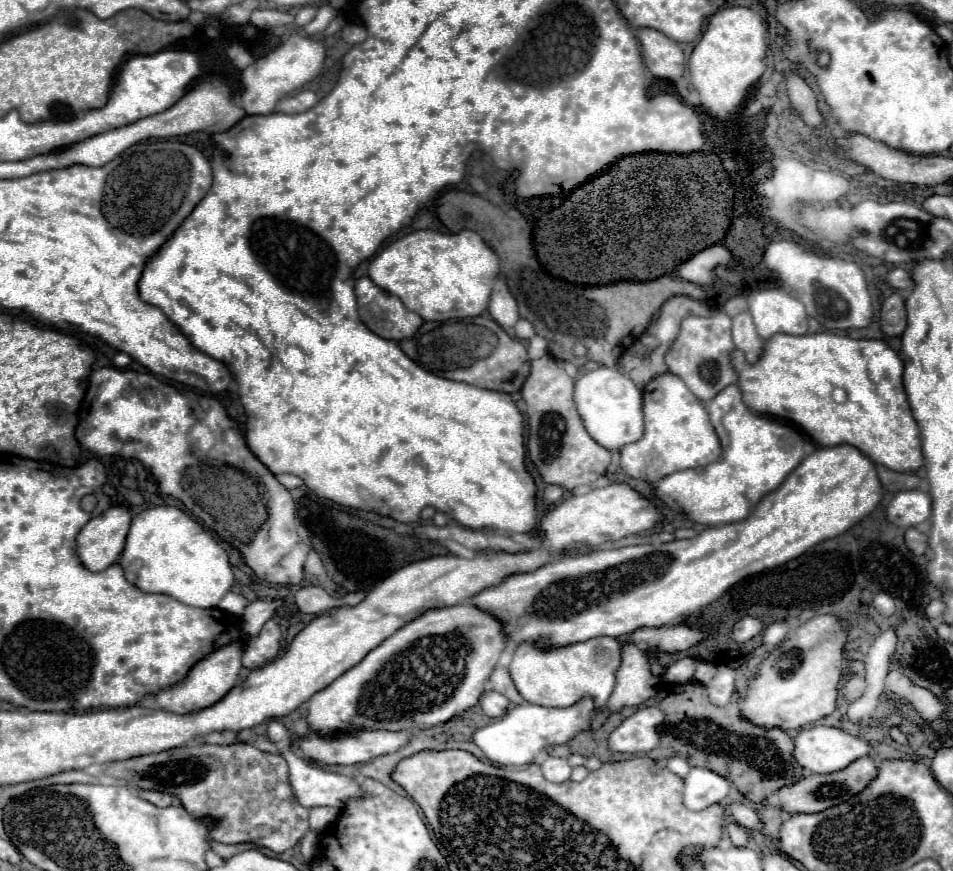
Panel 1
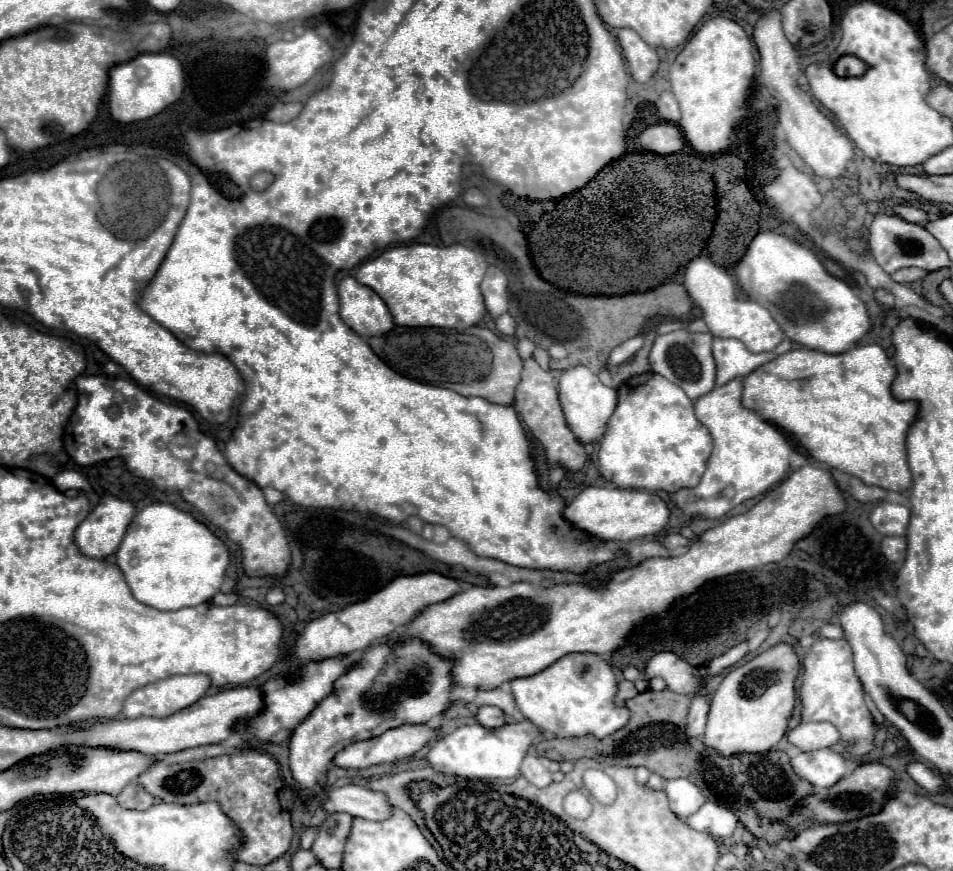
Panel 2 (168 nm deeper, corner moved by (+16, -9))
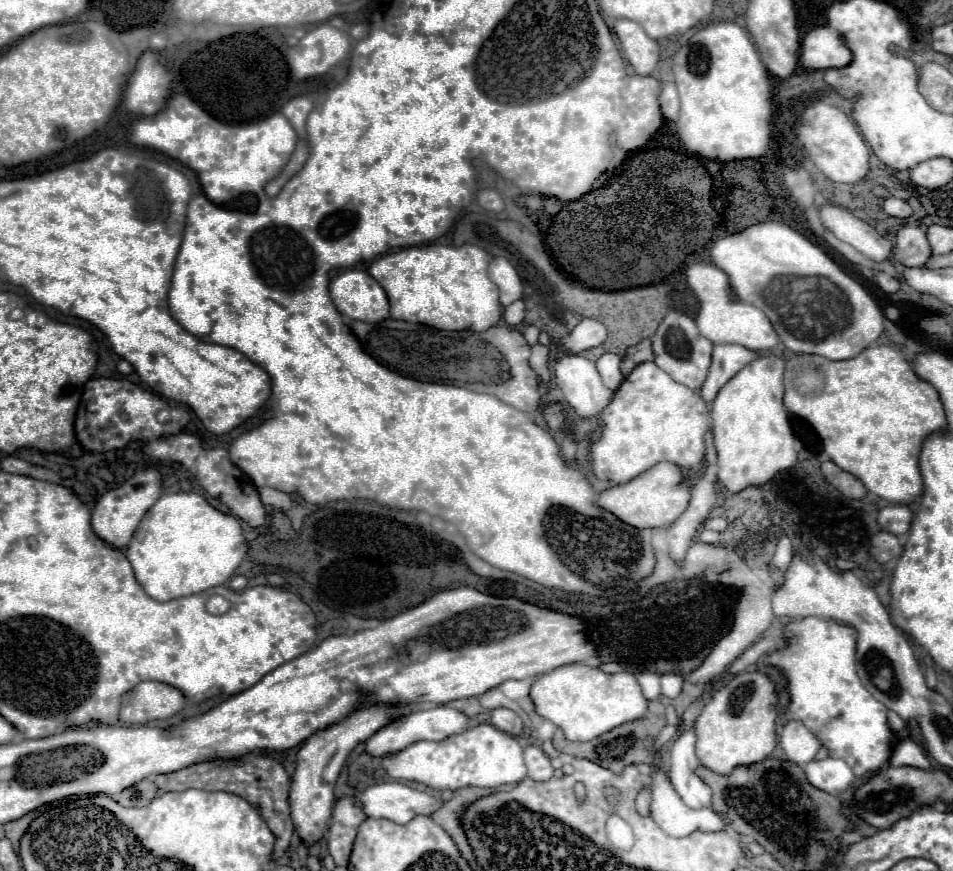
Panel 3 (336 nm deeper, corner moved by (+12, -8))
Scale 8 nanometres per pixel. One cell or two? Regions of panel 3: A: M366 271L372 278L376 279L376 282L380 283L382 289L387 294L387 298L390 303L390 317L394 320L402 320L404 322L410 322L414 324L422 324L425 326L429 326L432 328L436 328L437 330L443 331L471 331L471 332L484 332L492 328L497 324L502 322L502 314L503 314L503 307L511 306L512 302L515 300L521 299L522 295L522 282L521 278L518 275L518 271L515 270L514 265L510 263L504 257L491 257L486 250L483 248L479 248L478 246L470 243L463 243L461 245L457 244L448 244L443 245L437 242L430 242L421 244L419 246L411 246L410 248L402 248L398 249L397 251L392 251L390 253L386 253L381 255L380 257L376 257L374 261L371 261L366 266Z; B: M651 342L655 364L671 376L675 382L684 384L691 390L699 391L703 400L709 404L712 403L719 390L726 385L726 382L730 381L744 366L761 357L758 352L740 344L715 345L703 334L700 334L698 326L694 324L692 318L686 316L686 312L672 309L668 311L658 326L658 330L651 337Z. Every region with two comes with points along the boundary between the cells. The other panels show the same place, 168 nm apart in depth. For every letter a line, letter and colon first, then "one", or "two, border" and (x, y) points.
A: two, border (491, 257), (486, 270), (487, 277), (496, 286), (498, 301), (502, 307)
B: two, border (714, 344), (707, 376), (699, 391)

